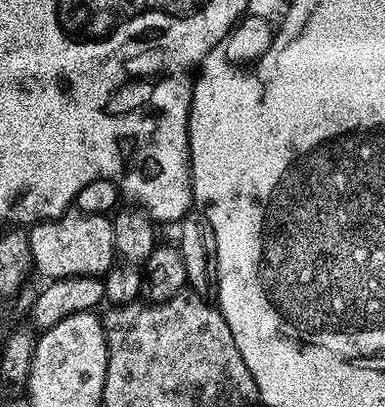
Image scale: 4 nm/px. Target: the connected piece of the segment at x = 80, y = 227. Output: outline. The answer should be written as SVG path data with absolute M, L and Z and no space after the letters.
M69 211L60 217L33 224L28 229L28 242L32 252L32 263L35 272L41 273L44 279L57 277L100 277L107 273L108 268L117 260L118 254L114 247L114 231L111 220L105 215L90 215L79 211Z

